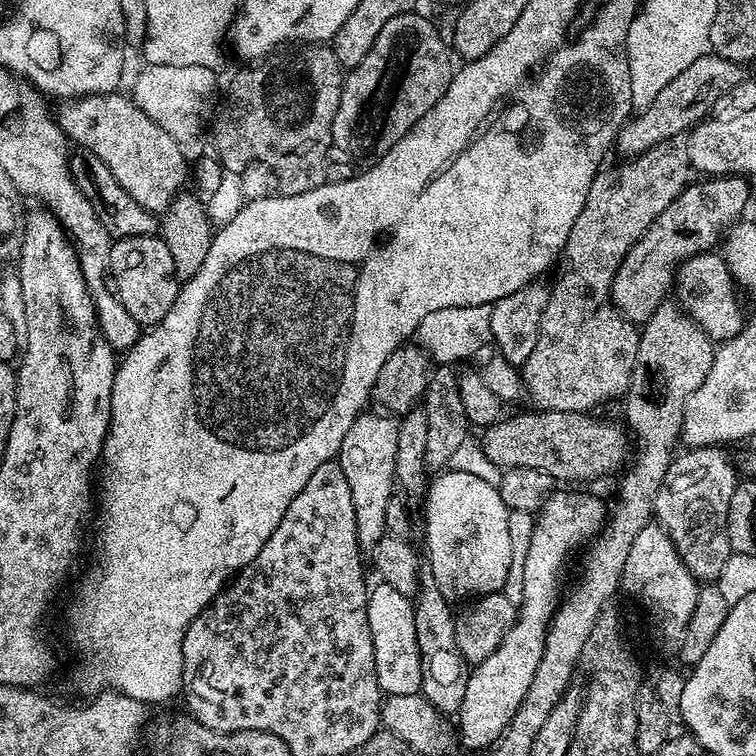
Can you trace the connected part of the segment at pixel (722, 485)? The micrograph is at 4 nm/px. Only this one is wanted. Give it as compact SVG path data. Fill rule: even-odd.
M723 447L688 448L677 455L668 466L668 473L662 486L656 492L654 516L661 528L666 530L670 542L675 546L680 560L690 570L690 574L700 582L712 582L719 577L722 566L726 566L729 556L733 555L728 541L728 511L730 498L738 483L738 468L728 461Z

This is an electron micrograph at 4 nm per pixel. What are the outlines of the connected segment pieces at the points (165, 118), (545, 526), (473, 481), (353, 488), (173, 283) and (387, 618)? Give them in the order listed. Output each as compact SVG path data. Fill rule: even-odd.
M148 64L141 70L130 96L151 120L162 126L162 130L186 146L201 132L203 126L205 129L213 115L216 92L214 72L213 67L205 64Z
M553 491L535 517L536 525L530 538L530 550L526 550L526 574L522 602L518 606L516 621L502 638L498 650L481 664L471 669L466 682L466 698L458 713L458 736L468 748L491 749L508 729L530 682L534 682L534 670L542 662L544 635L562 600L560 571L575 548L583 549L604 527L606 504L596 496L584 492Z
M451 470L441 471L437 476L440 477L437 480L435 477L429 483L423 503L425 502L424 526L428 534L426 564L434 574L434 582L438 582L438 590L442 590L449 602L464 602L469 598L501 591L506 582L506 574L510 574L510 509L502 502L499 487L493 487L472 474Z
M365 410L346 430L338 453L338 462L346 482L350 486L350 498L354 498L354 522L358 526L358 542L361 549L374 550L386 534L386 502L394 499L392 488L397 487L396 459L398 458L399 419L383 410Z
M159 235L127 236L116 240L110 250L108 270L116 296L122 306L130 310L130 318L134 318L134 322L141 326L155 326L170 314L170 306L174 306L182 282L174 270L174 257Z
M380 582L369 591L368 617L370 634L374 638L374 662L380 683L381 693L388 696L398 694L417 694L424 687L424 671L418 650L418 638L414 634L413 601L398 594L394 586Z

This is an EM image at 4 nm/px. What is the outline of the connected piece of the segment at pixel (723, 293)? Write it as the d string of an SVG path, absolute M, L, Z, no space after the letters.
M719 251L700 252L697 256L689 256L682 261L674 277L674 296L675 292L680 311L689 316L708 335L709 340L723 342L734 338L743 330L746 315L744 316L744 308L740 305L741 293L736 279L732 277L732 271Z

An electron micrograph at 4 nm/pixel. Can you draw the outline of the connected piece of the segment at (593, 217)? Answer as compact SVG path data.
M684 134L672 137L660 145L655 145L652 149L646 150L641 156L625 159L621 164L621 168L605 167L600 171L590 186L590 194L586 194L586 206L582 206L582 214L578 214L578 218L574 222L574 230L570 230L570 238L563 251L566 260L568 256L569 268L557 278L556 285L551 285L551 296L545 312L542 314L537 342L535 343L534 350L530 353L530 358L524 362L522 367L523 391L526 393L527 398L529 396L536 403L533 405L537 409L546 412L591 413L593 410L596 410L599 404L604 404L607 400L616 400L619 396L621 399L632 384L632 371L634 370L634 362L636 361L638 346L640 345L640 332L637 325L625 320L620 315L618 309L612 305L614 274L622 266L626 254L636 245L636 240L642 238L642 234L646 234L646 230L650 230L650 222L654 222L654 218L658 218L658 214L662 214L662 210L666 210L666 206L670 206L670 202L674 202L674 198L678 198L678 194L682 194L682 190L688 187L690 181L693 179L694 169L690 162L690 154L688 153L688 136Z

